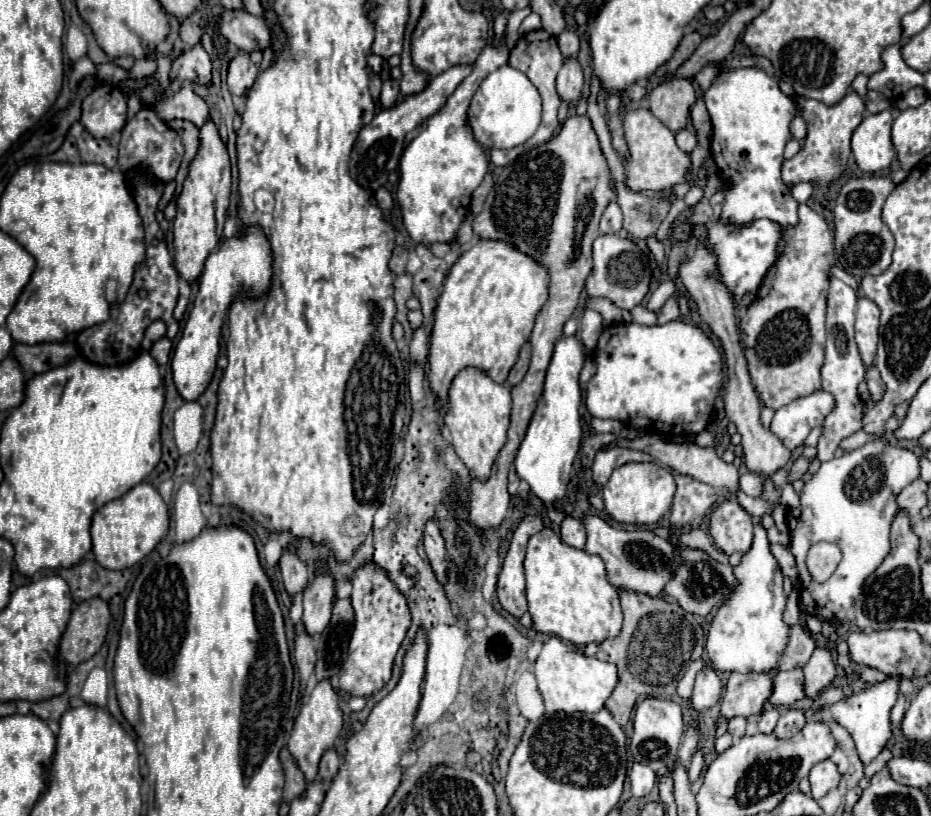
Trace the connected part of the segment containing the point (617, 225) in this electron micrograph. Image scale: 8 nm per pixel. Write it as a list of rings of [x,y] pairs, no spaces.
[[[618,202],[608,204],[608,208],[602,214],[600,220],[600,232],[602,234],[618,234],[622,230],[622,210],[618,206]]]

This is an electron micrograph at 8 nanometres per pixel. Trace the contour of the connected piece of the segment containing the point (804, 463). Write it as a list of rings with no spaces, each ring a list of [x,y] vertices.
[[[798,458],[794,464],[792,464],[792,468],[790,468],[790,474],[788,474],[788,482],[794,482],[794,480],[798,480],[798,478],[802,478],[804,474],[806,474],[806,470],[808,470],[808,464],[810,464],[810,460],[806,460],[806,458]]]

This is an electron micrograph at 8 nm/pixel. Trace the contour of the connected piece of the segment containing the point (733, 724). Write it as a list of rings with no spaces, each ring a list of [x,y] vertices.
[[[736,716],[736,718],[732,718],[732,720],[728,722],[728,734],[732,734],[734,740],[742,738],[742,736],[744,736],[744,730],[746,730],[746,718]]]

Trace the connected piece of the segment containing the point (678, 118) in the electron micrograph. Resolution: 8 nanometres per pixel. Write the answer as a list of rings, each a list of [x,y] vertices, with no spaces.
[[[666,78],[650,92],[648,100],[654,116],[672,128],[672,132],[678,132],[688,122],[690,106],[696,102],[696,92],[688,78]]]

